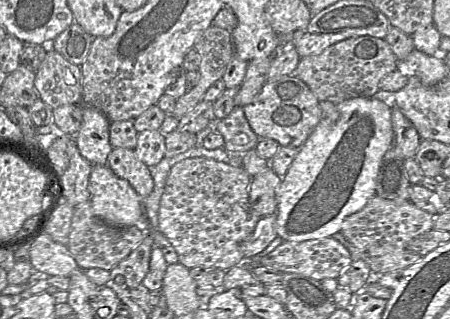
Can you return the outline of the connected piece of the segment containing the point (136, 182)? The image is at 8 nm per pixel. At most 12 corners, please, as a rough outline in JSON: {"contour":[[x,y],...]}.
{"contour":[[113,148],[107,166],[142,199],[152,192],[152,168],[134,150]]}

